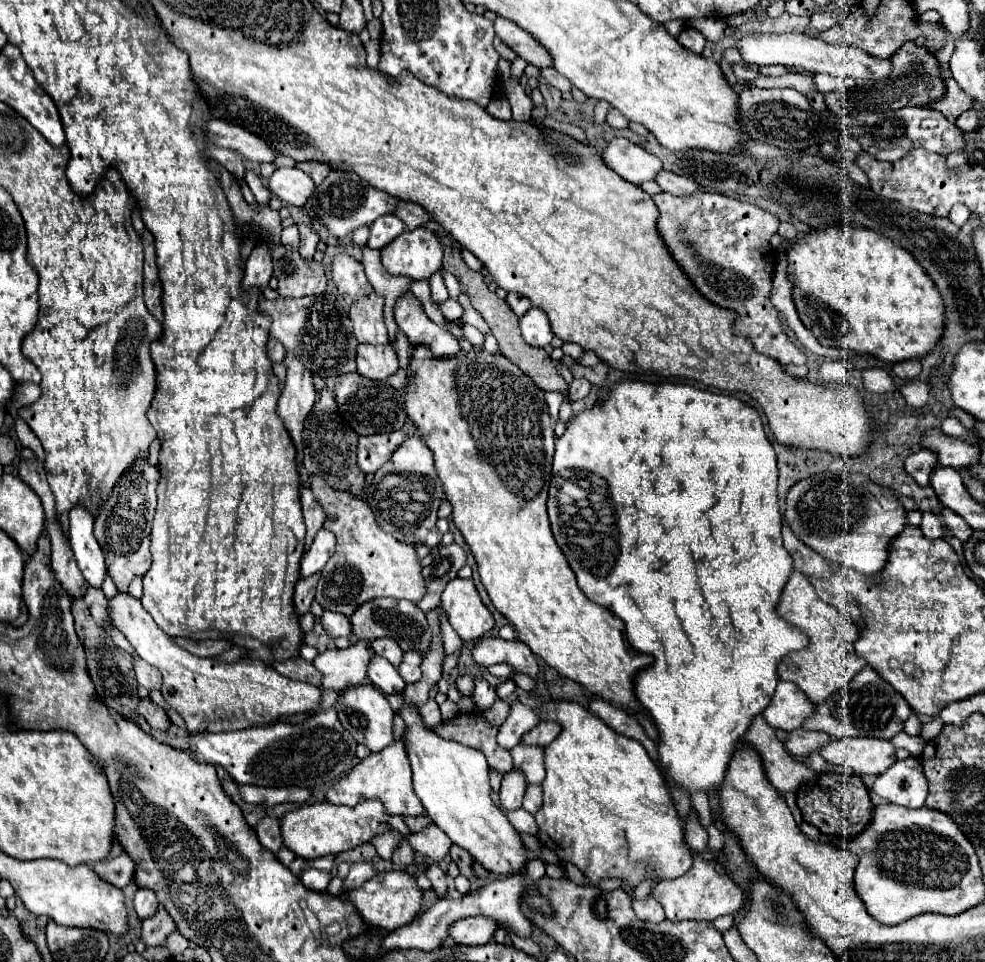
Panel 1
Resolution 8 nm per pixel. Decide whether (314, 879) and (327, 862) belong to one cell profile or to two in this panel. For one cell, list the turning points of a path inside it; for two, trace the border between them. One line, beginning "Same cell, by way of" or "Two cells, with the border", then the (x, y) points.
Two cells, with the border (303, 869), (306, 869), (307, 867), (311, 866), (316, 867), (318, 870), (331, 871), (333, 873)

